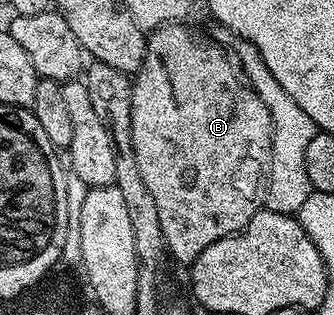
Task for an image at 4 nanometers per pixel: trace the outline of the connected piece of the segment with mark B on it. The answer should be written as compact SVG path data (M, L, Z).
M186 22L166 23L147 35L143 64L135 72L131 85L133 153L157 205L168 256L184 265L195 263L213 241L242 231L258 211L264 210L273 145L271 114L265 101L245 85L218 43L202 39L187 26Z

